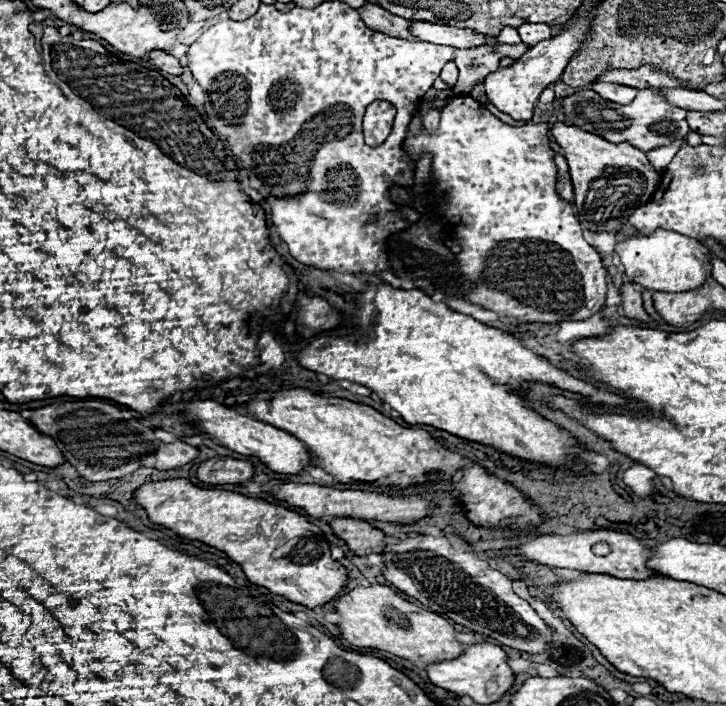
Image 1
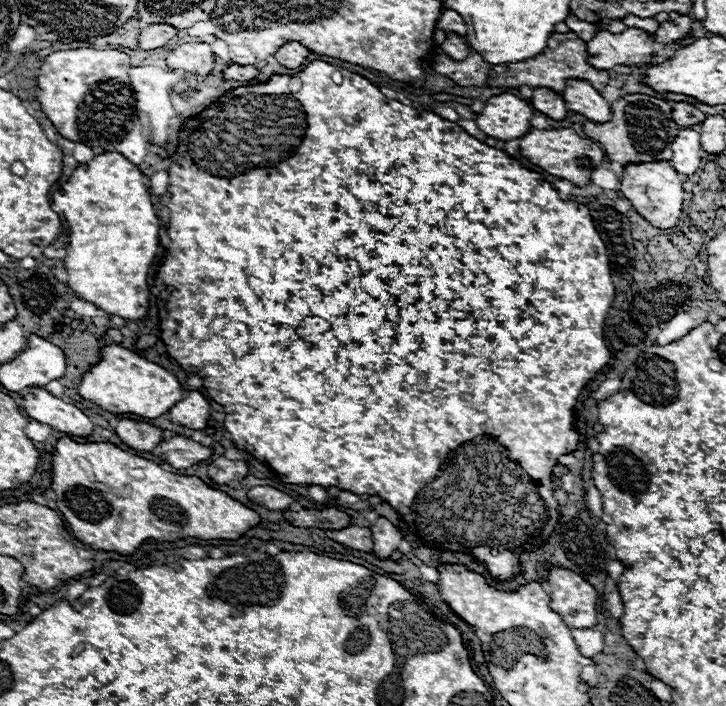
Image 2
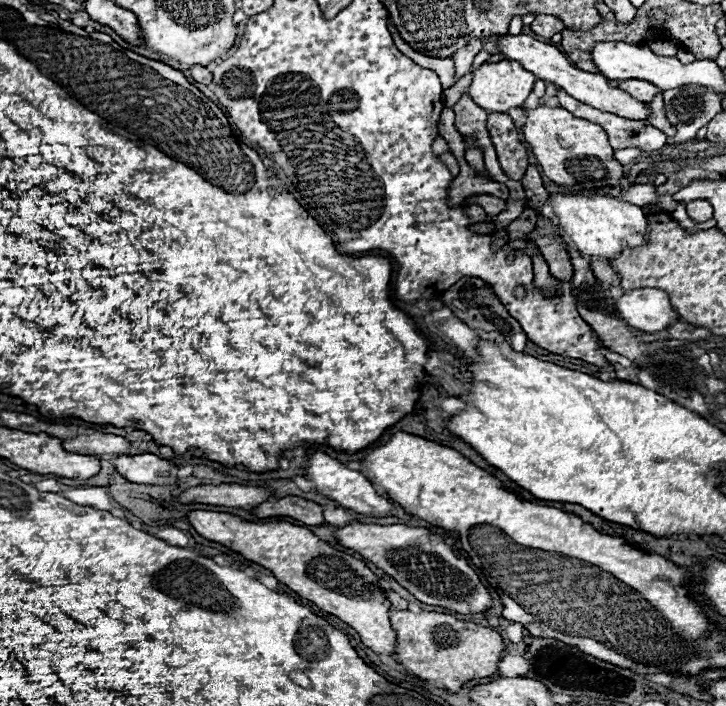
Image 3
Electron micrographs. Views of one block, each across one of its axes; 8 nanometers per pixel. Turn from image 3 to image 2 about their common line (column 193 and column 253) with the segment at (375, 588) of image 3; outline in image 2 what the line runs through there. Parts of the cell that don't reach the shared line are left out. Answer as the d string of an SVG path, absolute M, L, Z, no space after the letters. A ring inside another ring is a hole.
M68 436L58 438L52 452L52 490L56 494L56 510L70 524L72 534L80 542L96 550L118 550L120 554L132 554L148 538L178 540L180 536L192 536L202 540L236 540L260 522L260 516L254 510L228 494L210 488L200 478L166 472L160 464L134 456L110 442L80 444Z

